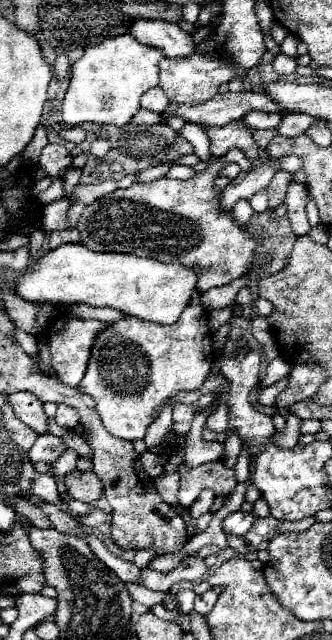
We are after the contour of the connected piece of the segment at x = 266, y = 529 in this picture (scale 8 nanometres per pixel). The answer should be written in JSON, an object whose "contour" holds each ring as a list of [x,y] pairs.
{"contour":[[[266,517],[266,519],[256,519],[252,529],[244,535],[244,537],[228,537],[228,545],[240,553],[240,555],[246,555],[250,551],[254,551],[260,543],[264,541],[270,541],[274,535],[278,533],[302,533],[306,529],[310,529],[310,525],[314,525],[316,519],[314,517],[308,517],[308,519],[302,519],[302,521],[278,521],[274,517]]]}

